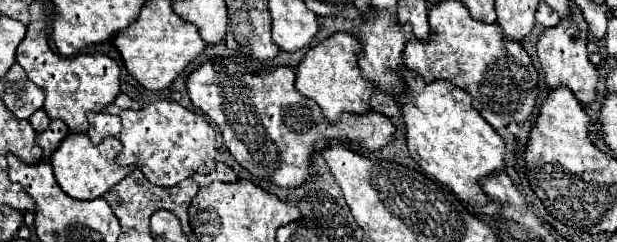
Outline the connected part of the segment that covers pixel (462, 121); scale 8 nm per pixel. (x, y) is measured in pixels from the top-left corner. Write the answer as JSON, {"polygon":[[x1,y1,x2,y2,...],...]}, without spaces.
{"polygon":[[404,71,410,95,398,99,402,121,406,125,406,145,412,159,434,179,450,187,464,203,484,215,496,215,500,205,494,203,480,189,480,179,504,169,504,139,486,123,486,119,472,107,470,95,454,87,450,81,424,83,412,71]]}

